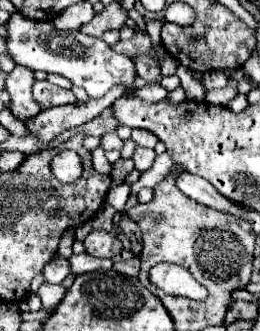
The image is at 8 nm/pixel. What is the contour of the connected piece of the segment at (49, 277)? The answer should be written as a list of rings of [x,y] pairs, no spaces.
[[[56,255],[50,263],[46,263],[46,267],[42,269],[42,277],[44,283],[62,283],[64,277],[70,273],[70,265],[64,257]]]

